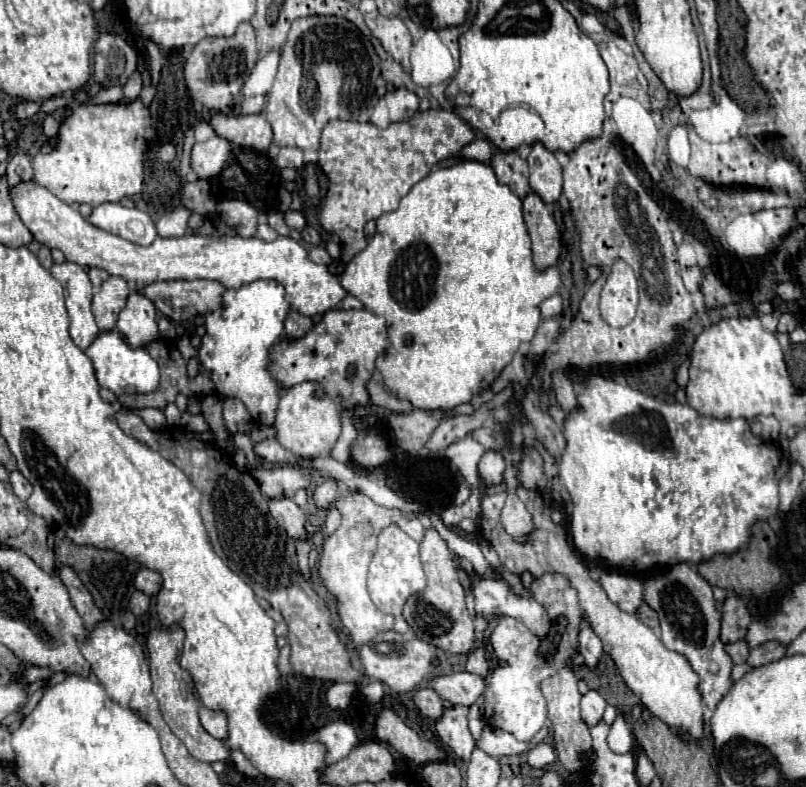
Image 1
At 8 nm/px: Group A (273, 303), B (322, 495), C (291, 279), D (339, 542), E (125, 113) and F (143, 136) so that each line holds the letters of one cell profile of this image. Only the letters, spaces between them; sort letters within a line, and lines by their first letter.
A
B
C
D
E F

